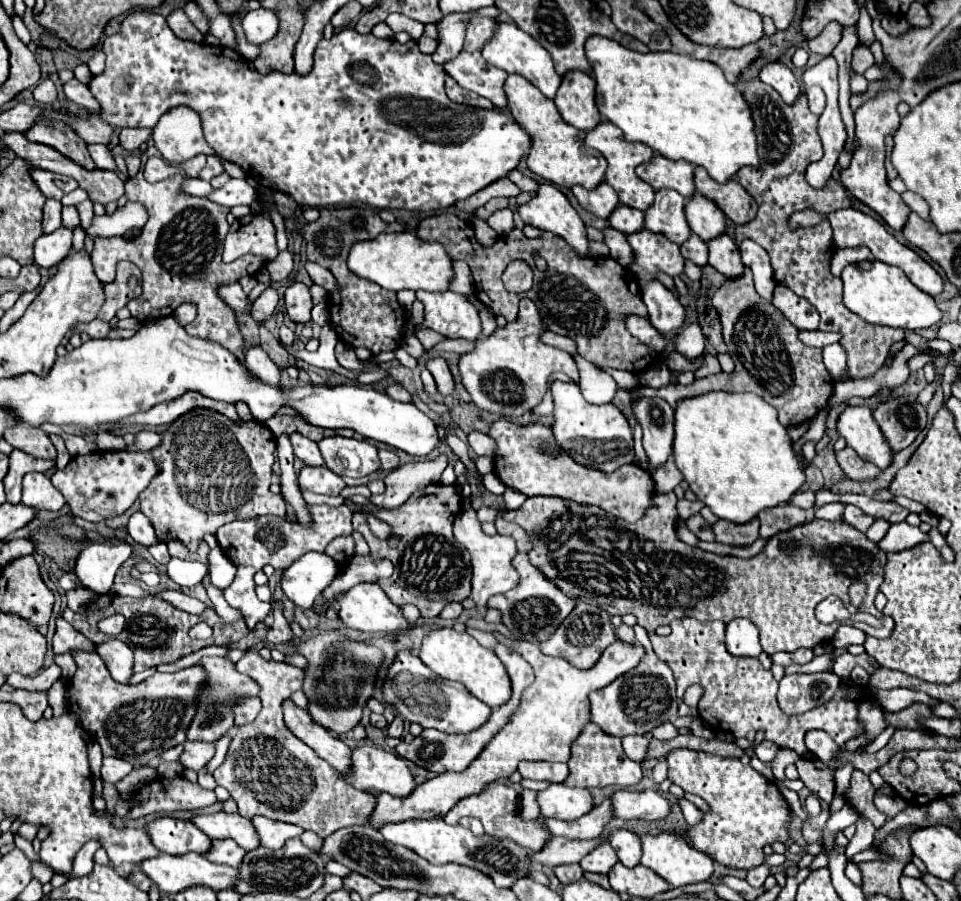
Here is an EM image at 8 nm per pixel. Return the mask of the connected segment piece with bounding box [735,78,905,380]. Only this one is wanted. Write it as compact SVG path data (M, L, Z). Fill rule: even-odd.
M751 80L737 84L737 88L743 92L747 104L753 110L755 120L755 134L759 142L759 160L761 168L741 168L739 170L739 184L755 198L759 204L757 218L745 226L735 226L735 242L737 246L741 240L749 238L763 246L771 258L773 276L777 284L783 284L791 288L795 294L807 298L819 312L821 324L819 330L825 332L839 332L841 334L841 346L845 346L847 352L847 370L849 378L869 378L875 374L889 354L891 344L905 338L903 330L887 328L887 326L873 326L857 318L853 312L849 312L843 302L843 286L841 278L831 274L831 258L835 252L833 246L833 230L829 228L789 228L789 216L799 210L813 208L819 214L831 214L839 208L849 208L851 200L841 186L841 182L835 182L833 178L823 188L813 188L805 180L805 170L811 162L817 162L823 158L823 146L821 138L817 134L817 116L811 114L807 108L807 98L801 94L799 100L793 106L787 106L781 96L761 80Z

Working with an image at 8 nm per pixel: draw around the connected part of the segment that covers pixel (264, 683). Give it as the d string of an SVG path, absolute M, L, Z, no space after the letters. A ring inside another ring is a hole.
M247 650L245 658L235 666L259 682L259 698L263 702L259 716L251 724L245 724L245 730L237 730L237 750L245 750L245 754L237 754L237 774L229 774L229 786L225 786L225 764L213 772L217 784L227 788L237 802L239 814L245 818L267 816L271 820L297 824L305 830L313 830L321 838L347 826L365 824L377 800L349 786L333 766L297 740L285 726L283 702L295 690L301 690L303 670L285 662L265 662L257 650ZM241 734L245 734L245 738L241 738ZM241 742L245 742L245 746L241 746Z

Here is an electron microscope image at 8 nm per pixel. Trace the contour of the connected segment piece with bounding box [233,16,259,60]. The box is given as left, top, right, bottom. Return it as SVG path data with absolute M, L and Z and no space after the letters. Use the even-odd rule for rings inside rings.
M235 16L233 18L233 30L235 30L235 34L237 34L237 50L247 58L247 60L253 60L253 58L257 58L257 54L259 54L259 46L251 46L249 42L245 42L245 32L243 32L243 28L241 28L241 24L237 22L239 18Z

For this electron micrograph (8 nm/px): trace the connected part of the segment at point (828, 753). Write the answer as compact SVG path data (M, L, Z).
M809 730L807 736L805 736L805 744L807 744L809 752L813 752L815 756L819 756L819 760L825 762L825 764L829 764L829 766L839 756L839 746L823 730Z

